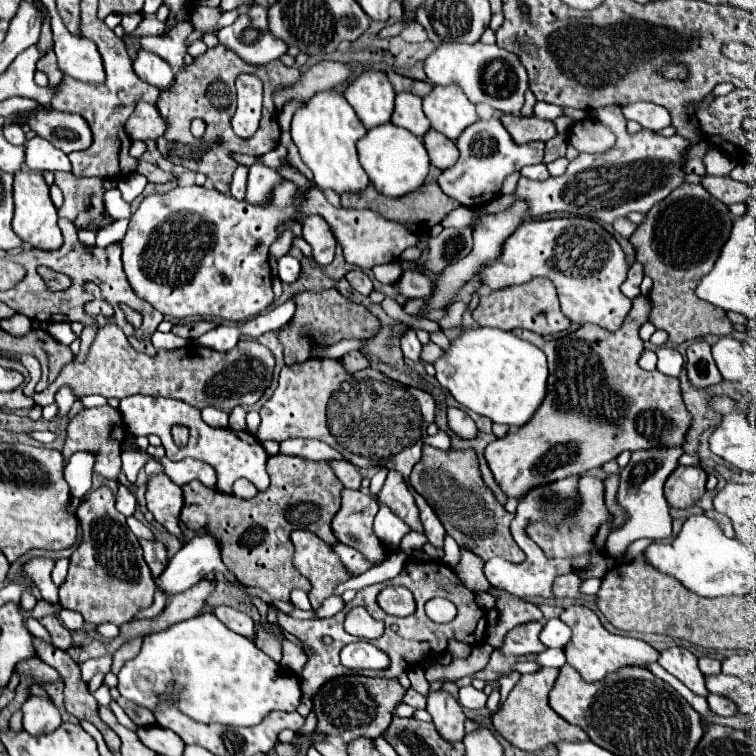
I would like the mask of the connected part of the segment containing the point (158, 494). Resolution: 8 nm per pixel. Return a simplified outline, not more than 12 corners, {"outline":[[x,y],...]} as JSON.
{"outline":[[166,473],[148,475],[148,511],[182,537],[182,489]]}

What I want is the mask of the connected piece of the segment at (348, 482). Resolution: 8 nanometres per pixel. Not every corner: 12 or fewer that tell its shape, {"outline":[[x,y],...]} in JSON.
{"outline":[[332,461],[346,489],[360,489],[362,475],[348,461]]}

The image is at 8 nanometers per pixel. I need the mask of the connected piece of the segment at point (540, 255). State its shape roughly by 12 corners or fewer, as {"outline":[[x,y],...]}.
{"outline":[[594,219],[524,221],[478,281],[548,277],[562,313],[618,331],[618,241]]}

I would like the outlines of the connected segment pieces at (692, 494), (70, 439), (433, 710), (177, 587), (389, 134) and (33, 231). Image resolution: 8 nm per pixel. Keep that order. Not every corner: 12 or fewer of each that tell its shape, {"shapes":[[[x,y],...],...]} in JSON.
{"shapes":[[[678,467],[664,483],[672,507],[688,507],[706,491],[700,467]],[[84,409],[68,423],[64,457],[96,455],[94,471],[116,479],[126,437],[118,409]],[[444,689],[430,691],[426,711],[448,741],[462,741],[466,715]],[[196,533],[154,579],[168,597],[214,571],[220,547]],[[392,123],[356,143],[384,195],[406,195],[428,175],[422,139]],[[14,173],[14,233],[36,249],[62,243],[42,173]]]}

